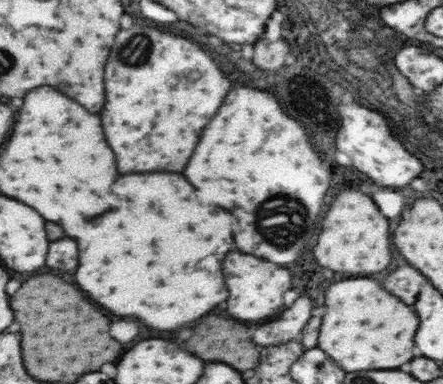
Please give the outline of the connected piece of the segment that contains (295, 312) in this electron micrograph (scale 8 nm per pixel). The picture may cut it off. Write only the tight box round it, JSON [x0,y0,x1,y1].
[254,296,312,346]

